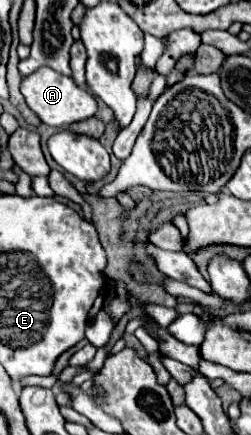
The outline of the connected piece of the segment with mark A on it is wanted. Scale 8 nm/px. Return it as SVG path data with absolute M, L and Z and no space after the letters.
M40 67L32 75L24 77L22 85L20 85L20 91L22 91L28 107L40 117L42 123L46 123L50 127L68 127L76 121L90 119L96 113L96 99L92 97L92 93L78 87L72 81L72 77L60 75L60 73L52 71L50 67Z

